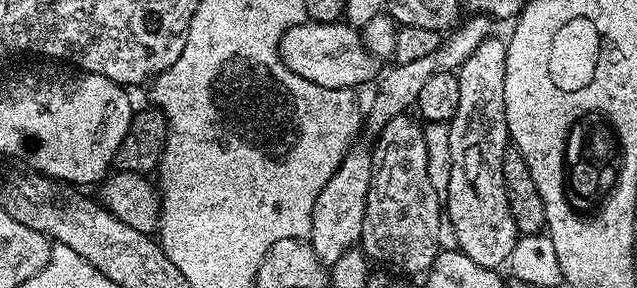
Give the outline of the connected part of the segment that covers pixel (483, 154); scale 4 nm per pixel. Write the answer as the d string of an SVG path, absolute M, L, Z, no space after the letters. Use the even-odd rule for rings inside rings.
M495 35L484 39L462 65L457 66L456 76L460 83L460 107L456 115L448 122L450 134L450 174L448 191L444 198L444 217L452 223L454 240L472 263L480 263L485 269L498 269L509 262L513 248L519 239L518 228L512 219L508 207L508 191L504 187L504 155L510 141L510 132L506 122L506 104L504 103L504 71L506 70L506 41Z

